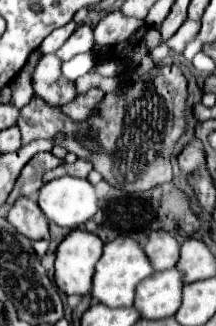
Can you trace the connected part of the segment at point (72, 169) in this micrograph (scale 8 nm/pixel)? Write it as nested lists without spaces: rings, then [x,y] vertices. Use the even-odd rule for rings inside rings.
[[[76,160],[74,164],[60,164],[58,168],[54,170],[48,170],[44,174],[44,182],[50,182],[54,178],[60,178],[60,176],[78,176],[78,178],[86,178],[88,172],[92,170],[92,164],[88,160]]]

